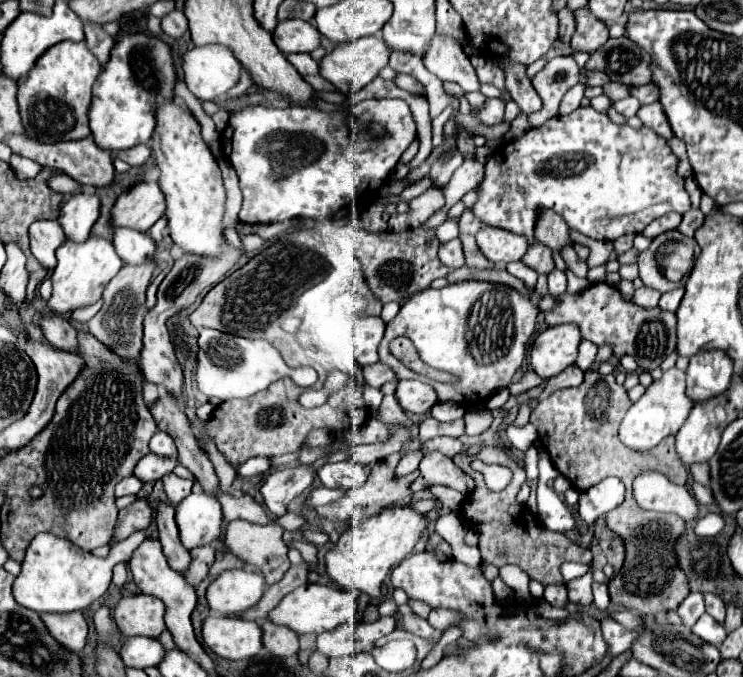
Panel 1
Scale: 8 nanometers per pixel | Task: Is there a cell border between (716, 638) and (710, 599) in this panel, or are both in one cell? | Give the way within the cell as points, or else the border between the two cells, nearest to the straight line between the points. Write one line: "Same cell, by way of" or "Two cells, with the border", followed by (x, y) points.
Two cells, with the border (706, 613), (709, 614), (709, 616), (715, 618), (717, 622), (720, 622), (722, 625), (724, 625)

